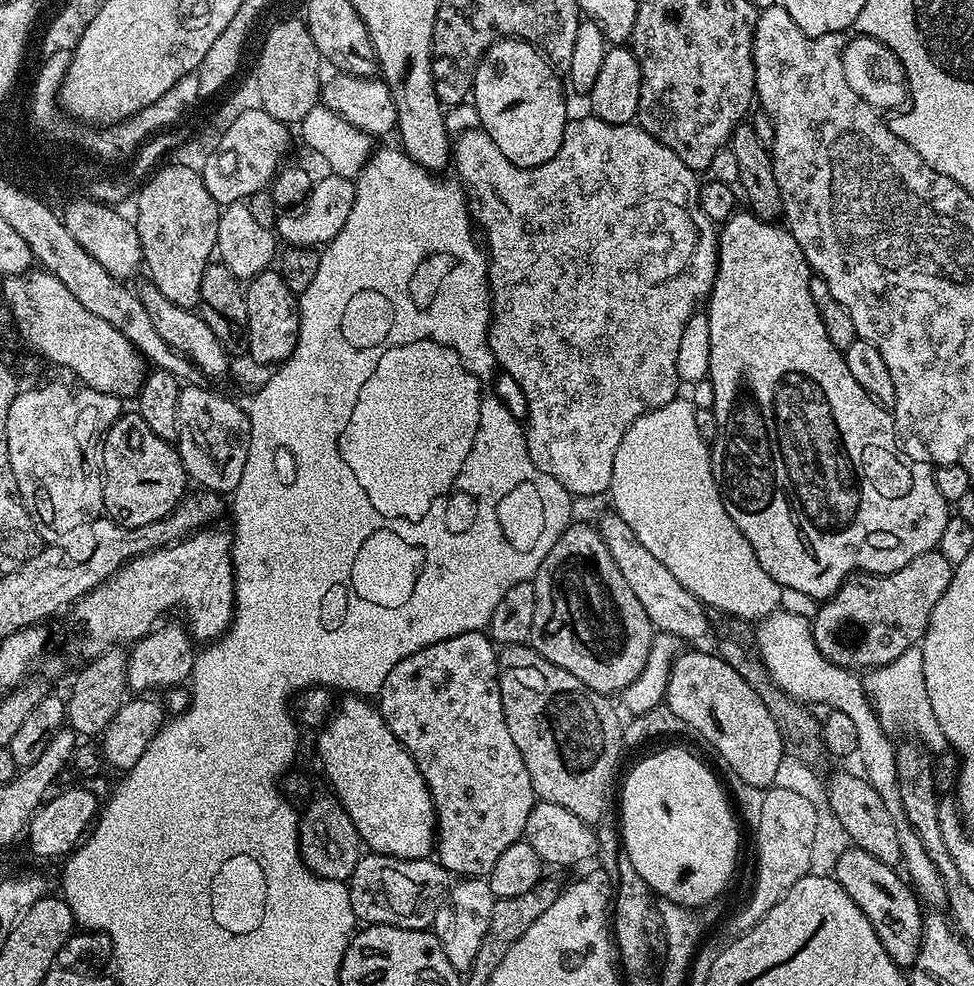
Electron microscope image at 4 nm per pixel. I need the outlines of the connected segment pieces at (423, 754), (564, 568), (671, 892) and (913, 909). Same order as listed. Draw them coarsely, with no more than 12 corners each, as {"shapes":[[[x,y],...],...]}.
{"shapes":[[[458,634],[378,693],[436,811],[434,852],[487,878],[538,803],[497,645]],[[599,531],[536,570],[530,647],[590,690],[642,674],[654,627]],[[694,753],[642,757],[623,855],[660,900],[711,905],[740,828]],[[849,846],[834,879],[908,970],[924,916],[909,881]]]}

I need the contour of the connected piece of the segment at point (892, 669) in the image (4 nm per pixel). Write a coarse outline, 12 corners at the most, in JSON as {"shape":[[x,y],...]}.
{"shape":[[922,650],[865,671],[885,732],[945,751]]}

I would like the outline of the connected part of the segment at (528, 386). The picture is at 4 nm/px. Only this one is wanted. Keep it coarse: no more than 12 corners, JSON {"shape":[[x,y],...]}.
{"shape":[[635,123],[514,166],[455,137],[528,457],[612,487],[716,281]]}

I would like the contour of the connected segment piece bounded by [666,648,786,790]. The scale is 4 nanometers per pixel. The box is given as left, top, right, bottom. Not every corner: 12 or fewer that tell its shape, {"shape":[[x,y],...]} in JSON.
{"shape":[[679,653],[666,704],[744,784],[775,785],[782,734],[721,656]]}

